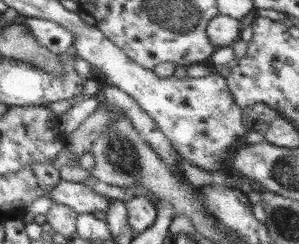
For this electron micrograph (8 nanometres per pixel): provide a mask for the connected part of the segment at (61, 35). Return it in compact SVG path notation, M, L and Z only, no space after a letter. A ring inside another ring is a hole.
M27 17L27 26L34 33L34 37L44 45L54 51L54 53L65 54L74 49L76 44L76 33L70 31L55 21L42 19L39 17Z

